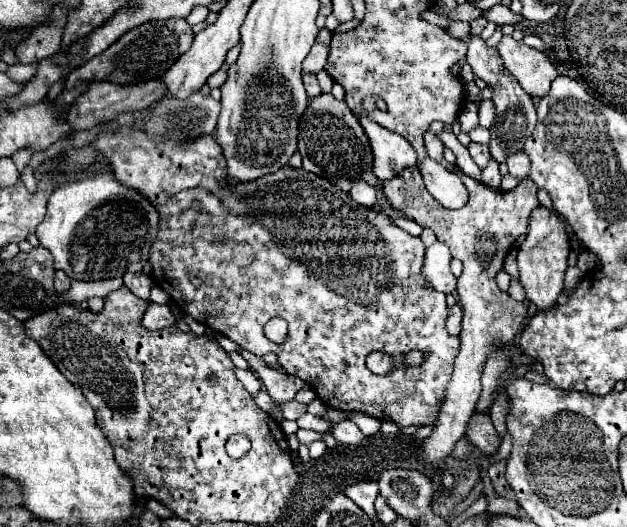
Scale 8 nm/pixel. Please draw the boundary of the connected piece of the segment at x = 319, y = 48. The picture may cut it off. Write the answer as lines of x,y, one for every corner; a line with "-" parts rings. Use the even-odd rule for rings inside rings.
322,28
316,36
316,42
310,50
310,54
306,56
306,60
302,62
302,68
306,74
318,74
320,70
324,70
326,62
328,62
328,50
330,50
330,40
332,40
332,34
330,30

